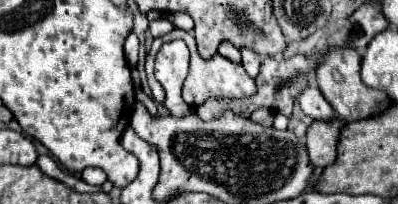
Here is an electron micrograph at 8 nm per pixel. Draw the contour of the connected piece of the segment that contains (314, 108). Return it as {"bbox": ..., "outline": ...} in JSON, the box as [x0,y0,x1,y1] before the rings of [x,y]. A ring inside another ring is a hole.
{"bbox":[299,87,335,121],"outline":[[[317,87],[305,89],[299,97],[299,105],[301,105],[303,113],[313,117],[315,121],[331,121],[335,117],[331,105],[325,101],[325,97],[321,95],[321,91]]]}

